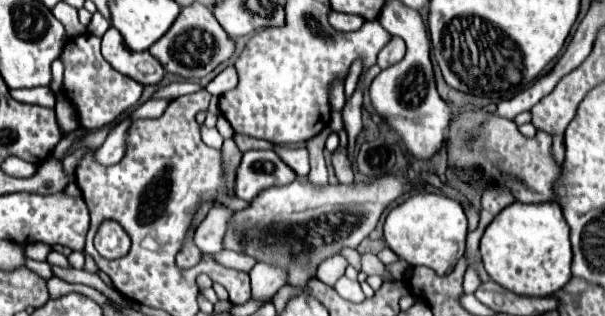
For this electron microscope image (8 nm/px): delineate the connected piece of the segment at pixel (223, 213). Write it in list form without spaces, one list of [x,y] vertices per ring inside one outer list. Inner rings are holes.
[[[214,206],[208,216],[202,220],[202,226],[196,228],[194,234],[194,244],[206,252],[206,254],[214,254],[224,250],[222,248],[222,238],[226,232],[226,220],[232,216],[232,210],[226,206]]]

